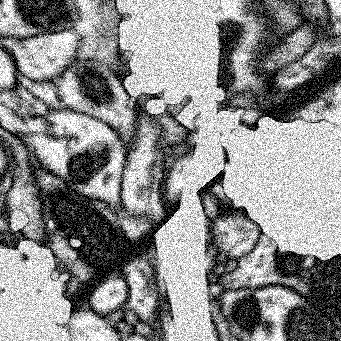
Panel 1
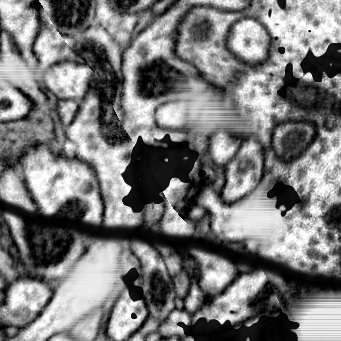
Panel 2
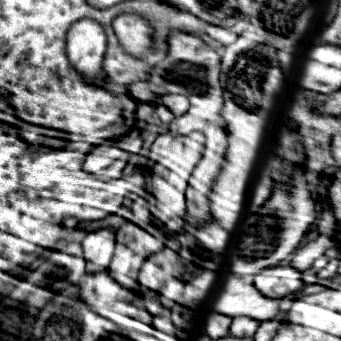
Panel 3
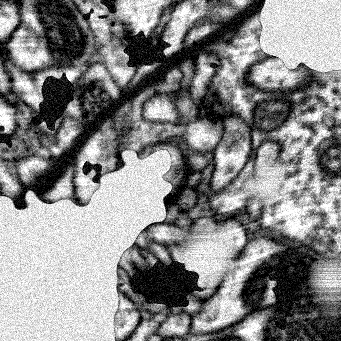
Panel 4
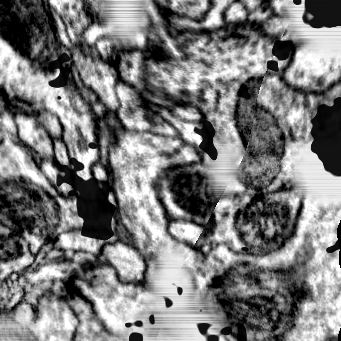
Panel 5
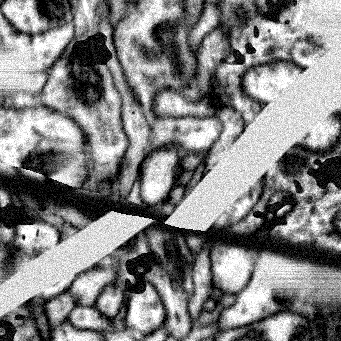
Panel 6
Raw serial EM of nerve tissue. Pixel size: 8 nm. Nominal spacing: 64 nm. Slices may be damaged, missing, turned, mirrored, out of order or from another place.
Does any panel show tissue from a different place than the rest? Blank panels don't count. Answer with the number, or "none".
5

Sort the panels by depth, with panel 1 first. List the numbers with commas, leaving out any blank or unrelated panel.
1, 6, 4, 2, 3

